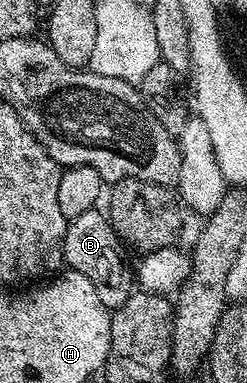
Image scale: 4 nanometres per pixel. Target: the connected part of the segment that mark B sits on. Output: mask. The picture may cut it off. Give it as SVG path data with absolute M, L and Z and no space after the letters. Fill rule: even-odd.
M99 209L81 213L81 217L73 217L63 234L64 264L70 270L83 273L90 279L102 304L110 309L125 305L133 290L133 271L123 264L122 250L124 248L121 246L116 224Z

